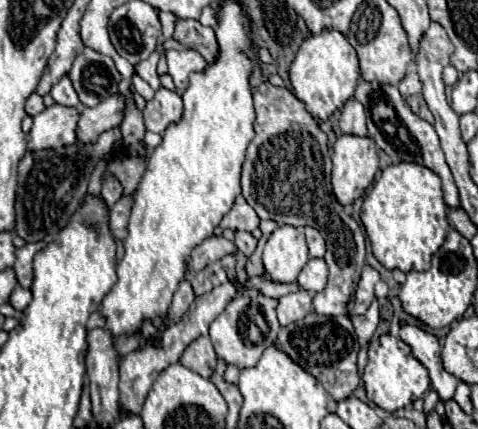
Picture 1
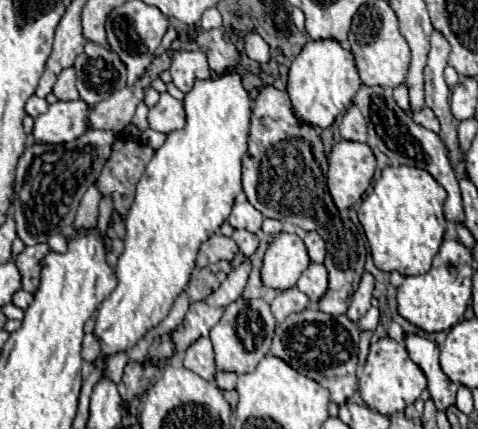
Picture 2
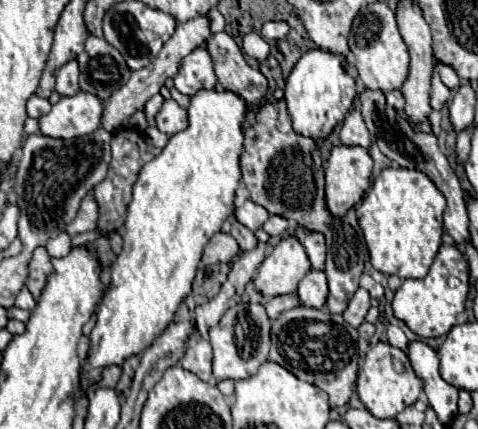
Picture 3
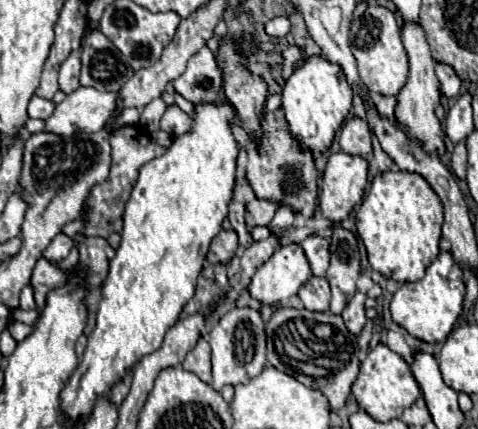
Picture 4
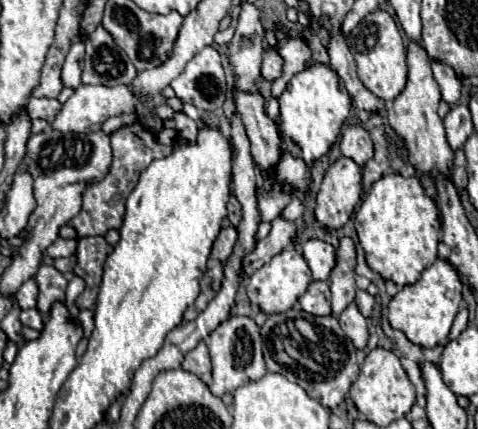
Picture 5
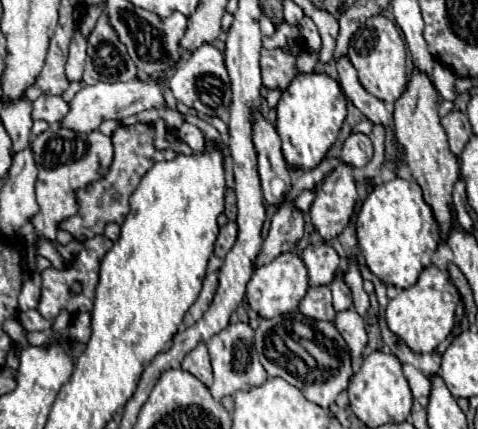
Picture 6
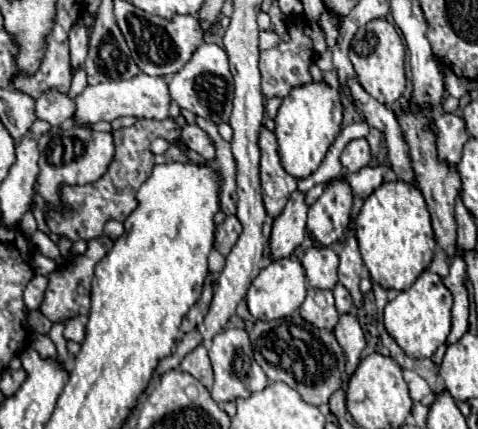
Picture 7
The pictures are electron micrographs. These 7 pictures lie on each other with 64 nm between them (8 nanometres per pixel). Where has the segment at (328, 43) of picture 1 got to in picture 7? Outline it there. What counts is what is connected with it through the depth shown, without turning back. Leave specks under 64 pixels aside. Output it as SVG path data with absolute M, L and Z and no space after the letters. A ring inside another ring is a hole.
M312 80L308 84L292 88L290 94L282 98L278 116L274 118L274 132L278 138L280 160L288 174L292 174L294 178L306 178L320 166L334 138L340 134L342 114L344 108L340 102L340 92L326 82Z

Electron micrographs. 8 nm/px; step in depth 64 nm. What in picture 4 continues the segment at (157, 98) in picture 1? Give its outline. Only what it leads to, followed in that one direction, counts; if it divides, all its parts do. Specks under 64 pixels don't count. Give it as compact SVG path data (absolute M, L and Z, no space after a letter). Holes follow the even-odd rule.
M176 104L168 106L162 120L160 120L160 128L168 134L174 134L174 136L180 136L184 132L188 132L188 128L192 128L192 118L182 112Z

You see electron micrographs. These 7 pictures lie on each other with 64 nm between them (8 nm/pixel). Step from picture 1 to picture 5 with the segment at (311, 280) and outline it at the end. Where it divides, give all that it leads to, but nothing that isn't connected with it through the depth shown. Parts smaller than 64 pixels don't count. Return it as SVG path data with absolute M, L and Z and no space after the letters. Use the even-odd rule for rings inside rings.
M312 280L308 290L300 296L300 306L308 314L316 314L316 316L332 314L330 312L330 288L328 288L328 282Z

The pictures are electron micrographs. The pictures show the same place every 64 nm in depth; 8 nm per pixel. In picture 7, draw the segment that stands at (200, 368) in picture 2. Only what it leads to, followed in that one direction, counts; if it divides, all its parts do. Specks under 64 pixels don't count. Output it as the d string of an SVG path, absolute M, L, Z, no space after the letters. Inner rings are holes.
M202 344L196 346L196 348L182 360L180 370L192 374L192 376L194 376L198 382L202 382L208 390L212 388L212 380L214 380L214 376L212 376L212 366L210 366L208 352L206 352L206 348L204 348Z

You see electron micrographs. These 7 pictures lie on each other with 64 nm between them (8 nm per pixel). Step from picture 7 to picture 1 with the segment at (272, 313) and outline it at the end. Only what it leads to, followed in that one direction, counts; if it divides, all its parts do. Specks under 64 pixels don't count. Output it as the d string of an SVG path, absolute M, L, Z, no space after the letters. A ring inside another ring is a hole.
M278 226L264 246L266 274L276 282L296 282L296 276L310 260L308 244L300 228Z

